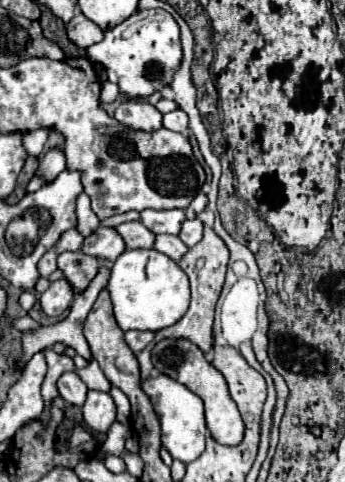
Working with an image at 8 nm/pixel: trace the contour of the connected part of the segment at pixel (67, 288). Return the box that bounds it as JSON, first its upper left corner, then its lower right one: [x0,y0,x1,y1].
[41,279,73,317]

